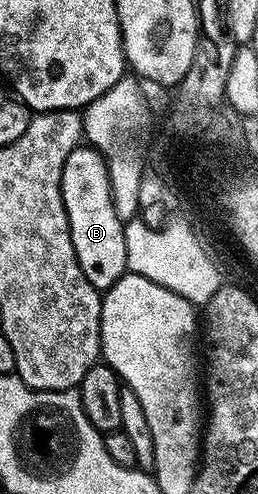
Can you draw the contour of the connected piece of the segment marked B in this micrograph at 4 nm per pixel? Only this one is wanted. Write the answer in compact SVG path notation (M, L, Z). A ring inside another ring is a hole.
M82 145L70 153L62 177L62 197L66 213L70 217L70 229L74 237L74 249L78 253L78 265L86 273L86 281L94 289L106 293L123 275L129 274L127 261L126 223L115 209L111 193L111 175L106 159L91 145Z

